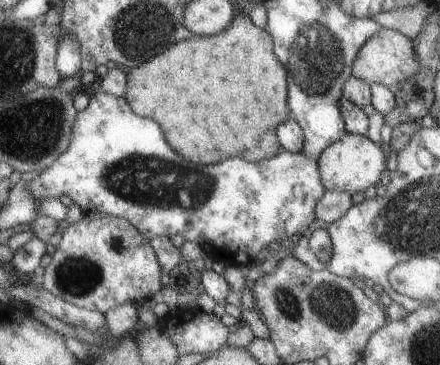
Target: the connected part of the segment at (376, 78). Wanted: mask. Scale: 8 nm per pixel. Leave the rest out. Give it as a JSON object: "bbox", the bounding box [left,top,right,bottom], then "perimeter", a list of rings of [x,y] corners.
{"bbox":[349,27,417,88],"perimeter":[[[381,27],[360,46],[349,68],[352,77],[361,79],[368,85],[377,83],[388,88],[395,86],[396,83],[413,76],[417,70],[412,40],[394,30]]]}

